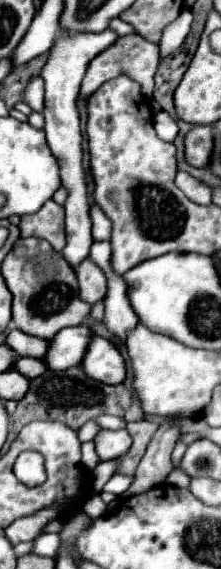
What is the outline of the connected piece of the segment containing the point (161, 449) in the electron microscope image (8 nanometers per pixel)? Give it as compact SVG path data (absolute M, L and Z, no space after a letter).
M162 425L154 433L154 437L146 449L146 455L142 457L142 461L136 469L134 481L132 481L130 489L124 493L124 497L132 497L142 491L150 491L150 487L156 487L166 481L168 473L174 469L172 461L170 461L170 453L172 453L178 437L180 437L180 431L176 427L168 427L168 425Z

